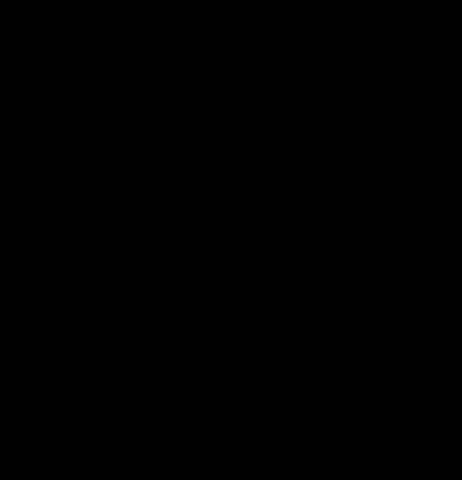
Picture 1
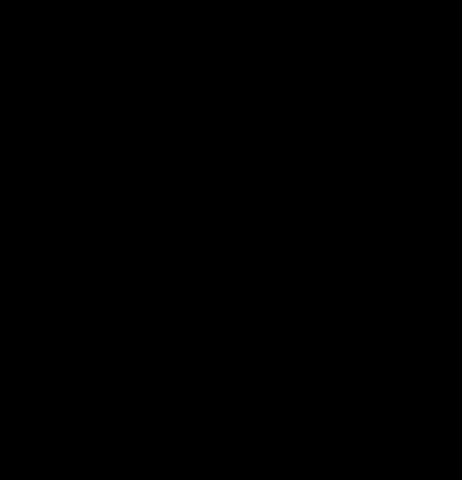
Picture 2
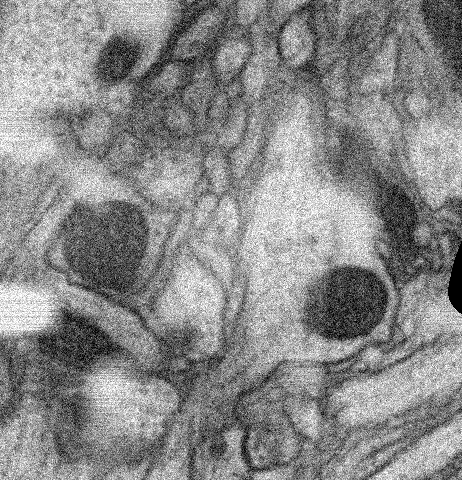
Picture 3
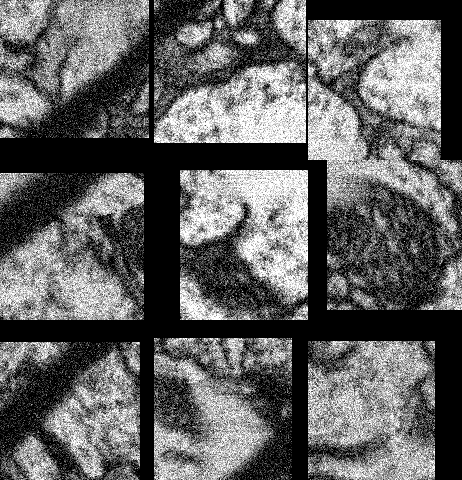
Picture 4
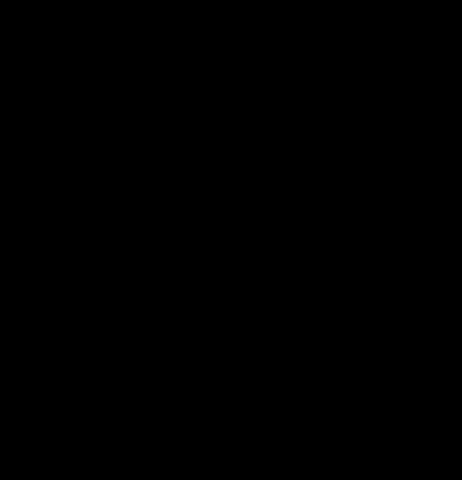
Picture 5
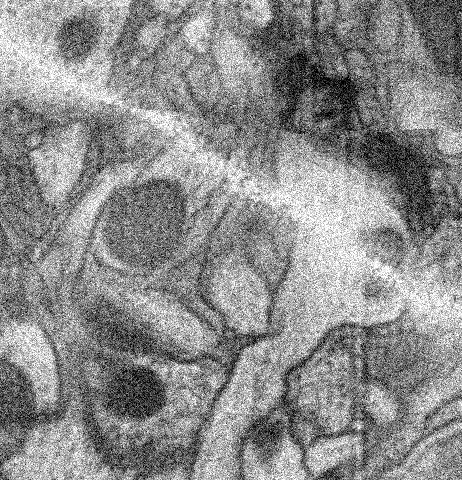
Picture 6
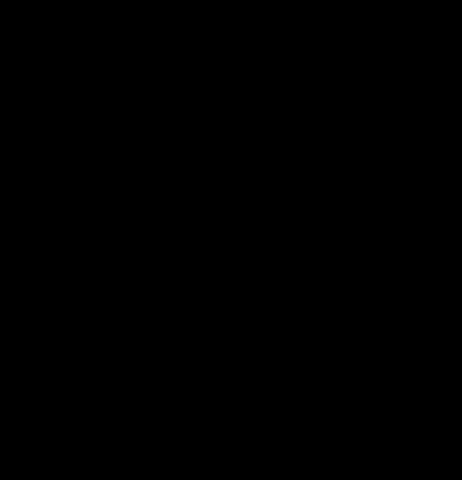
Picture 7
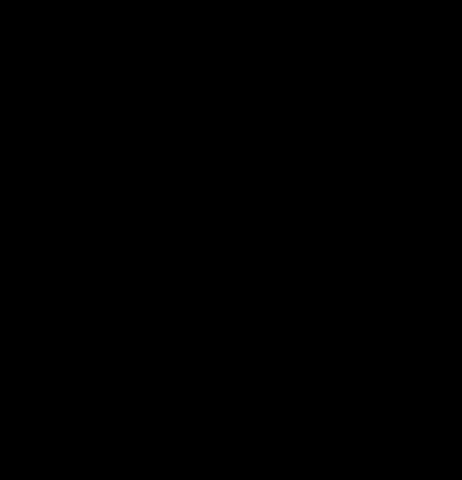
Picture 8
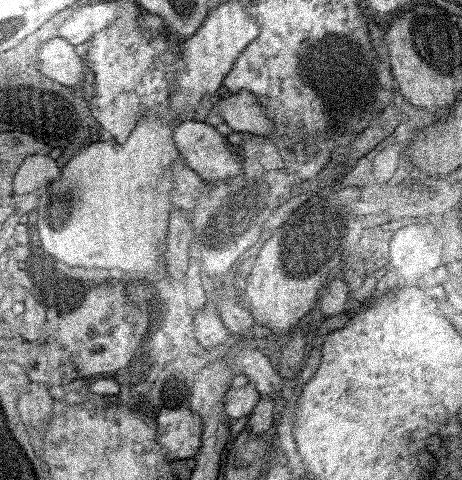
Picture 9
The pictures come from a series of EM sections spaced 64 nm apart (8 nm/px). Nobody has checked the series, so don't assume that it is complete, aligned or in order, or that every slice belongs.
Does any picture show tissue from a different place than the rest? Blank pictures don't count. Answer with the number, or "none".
4

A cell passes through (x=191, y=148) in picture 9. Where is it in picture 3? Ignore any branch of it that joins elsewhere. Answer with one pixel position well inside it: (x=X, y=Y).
(x=192, y=304)

